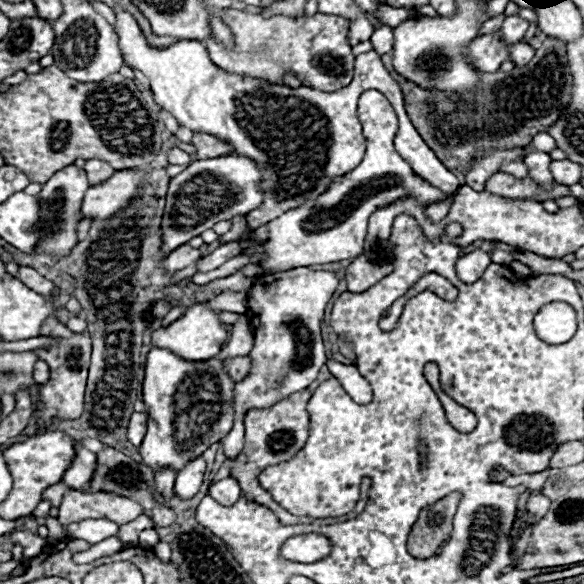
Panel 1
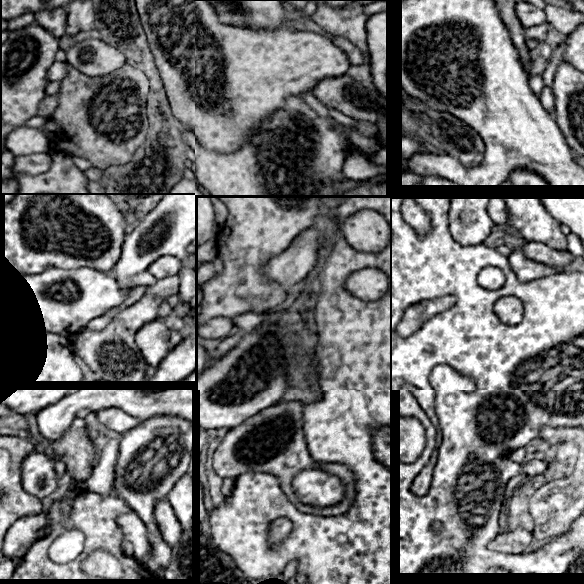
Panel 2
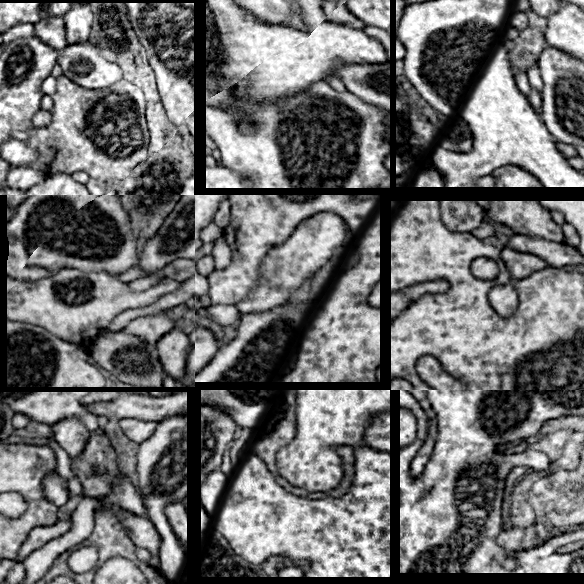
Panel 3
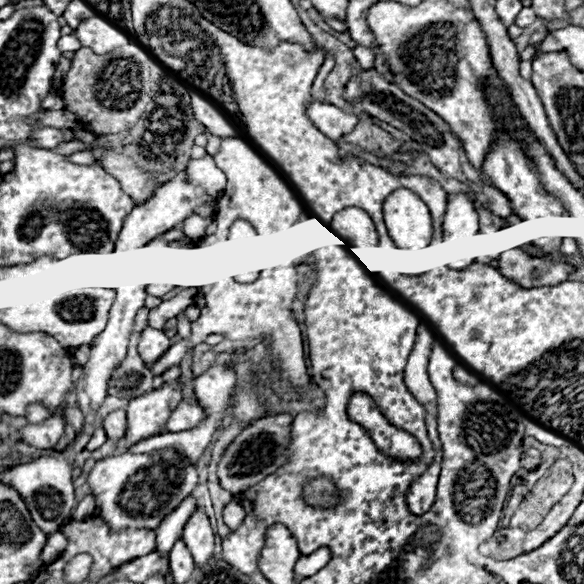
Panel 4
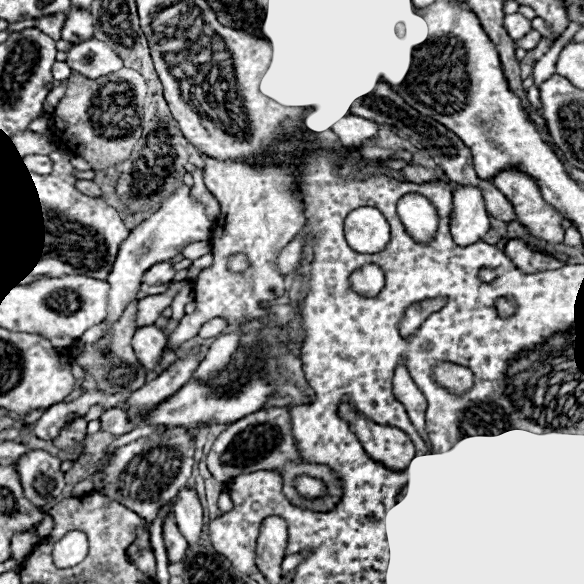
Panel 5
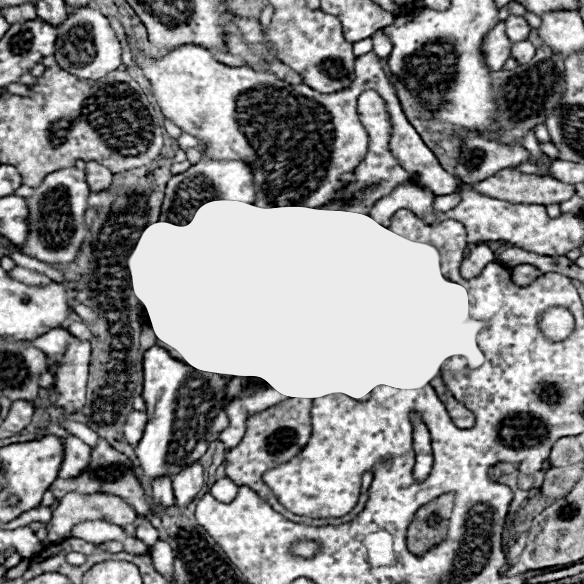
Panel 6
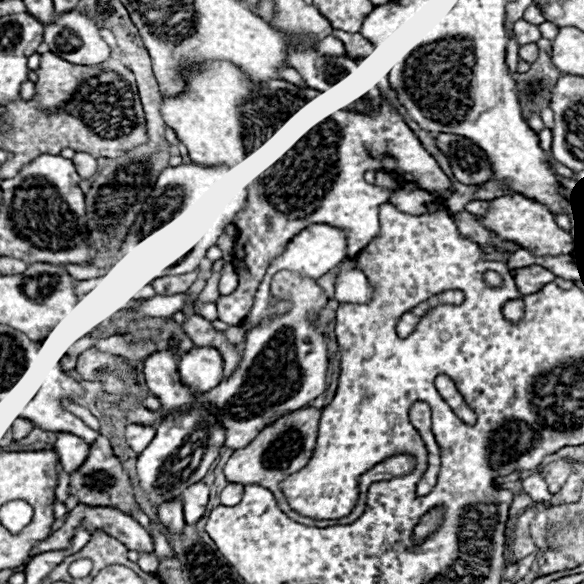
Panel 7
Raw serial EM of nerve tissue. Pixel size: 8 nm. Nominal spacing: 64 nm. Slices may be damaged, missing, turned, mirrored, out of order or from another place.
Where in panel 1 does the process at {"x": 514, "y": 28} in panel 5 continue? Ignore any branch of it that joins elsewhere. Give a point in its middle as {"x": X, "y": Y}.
{"x": 514, "y": 28}

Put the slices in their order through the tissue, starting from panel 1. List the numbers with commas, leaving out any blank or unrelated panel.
1, 6, 7, 3, 2, 5, 4

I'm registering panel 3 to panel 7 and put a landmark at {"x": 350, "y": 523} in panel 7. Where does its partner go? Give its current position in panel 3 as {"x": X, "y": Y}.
{"x": 344, "y": 498}

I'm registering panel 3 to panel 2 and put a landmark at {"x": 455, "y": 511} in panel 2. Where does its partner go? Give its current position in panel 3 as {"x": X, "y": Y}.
{"x": 453, "y": 501}

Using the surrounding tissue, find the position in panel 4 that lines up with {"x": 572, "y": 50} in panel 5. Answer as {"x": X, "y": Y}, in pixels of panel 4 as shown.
{"x": 565, "y": 29}

